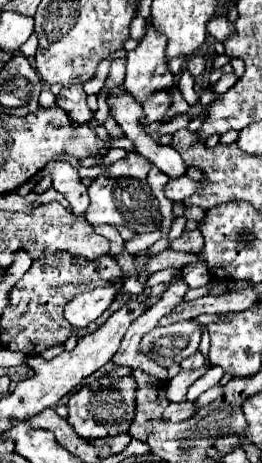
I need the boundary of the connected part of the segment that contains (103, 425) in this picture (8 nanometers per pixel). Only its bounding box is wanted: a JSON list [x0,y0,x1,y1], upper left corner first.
[67,376,135,438]

